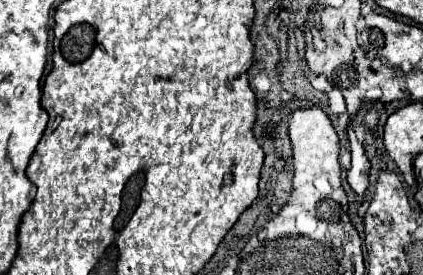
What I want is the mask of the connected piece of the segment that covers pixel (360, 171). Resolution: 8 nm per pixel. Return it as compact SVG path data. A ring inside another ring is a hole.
M351 138L351 168L347 170L347 182L355 194L363 194L369 186L369 162L359 140Z

